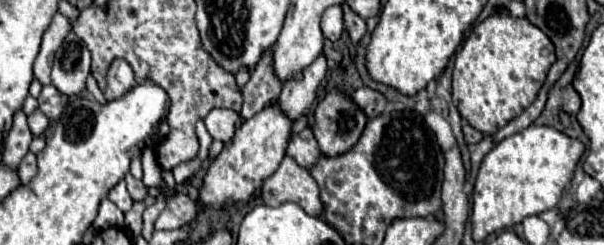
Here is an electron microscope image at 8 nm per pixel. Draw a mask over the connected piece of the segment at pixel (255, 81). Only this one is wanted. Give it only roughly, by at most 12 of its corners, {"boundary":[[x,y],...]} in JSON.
{"boundary":[[272,48],[260,56],[242,88],[242,118],[280,96]]}

